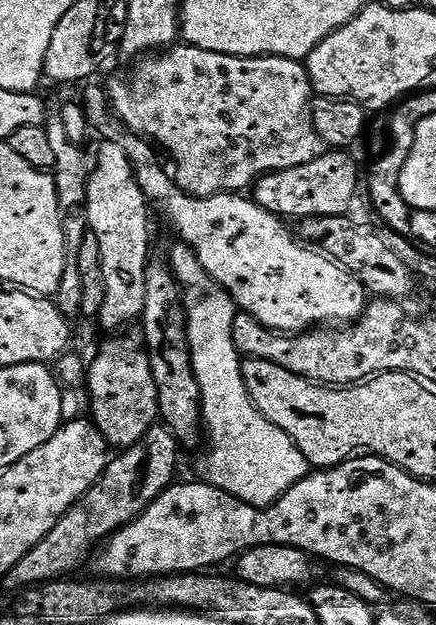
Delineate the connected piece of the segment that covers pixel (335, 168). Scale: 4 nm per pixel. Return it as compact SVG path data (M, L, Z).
M334 149L319 159L308 161L306 165L272 171L253 184L252 198L255 203L279 217L345 215L351 210L349 207L353 205L354 194L358 191L358 171L346 155L349 154L345 150Z

